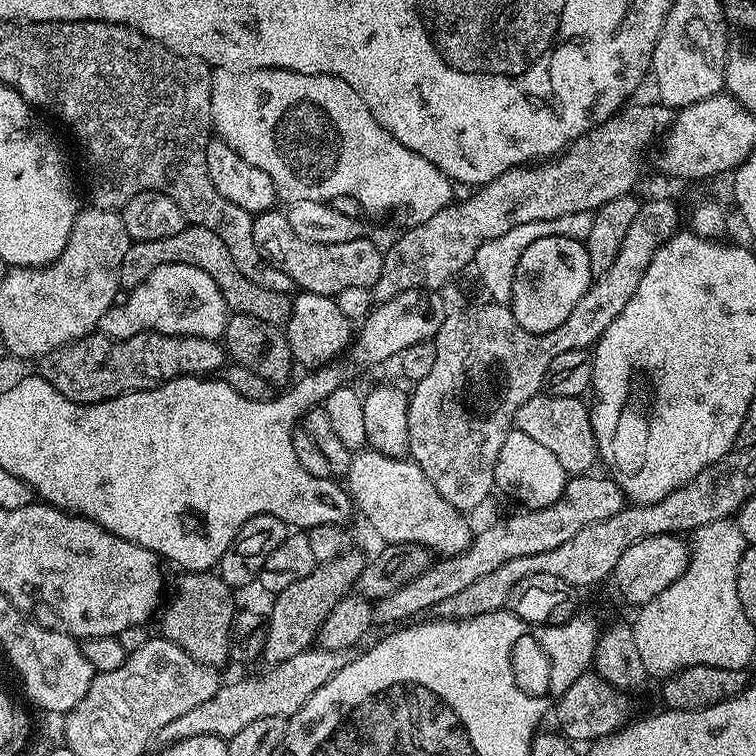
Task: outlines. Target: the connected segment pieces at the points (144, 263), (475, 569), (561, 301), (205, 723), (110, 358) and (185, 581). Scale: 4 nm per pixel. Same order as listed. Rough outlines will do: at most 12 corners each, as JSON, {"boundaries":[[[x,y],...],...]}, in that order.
{"boundaries":[[[218,234],[129,243],[120,287],[158,266],[199,266],[233,313],[287,325],[292,296],[250,282]],[[607,475],[565,479],[550,506],[516,510],[375,601],[375,623],[431,613],[490,570],[614,518]],[[547,236],[518,258],[510,307],[558,330],[593,282],[581,241]],[[313,646],[162,726],[167,746],[302,710],[348,652]],[[84,336],[38,374],[79,404],[211,377],[220,340]],[[183,573],[159,635],[200,664],[229,663],[234,590]]]}

